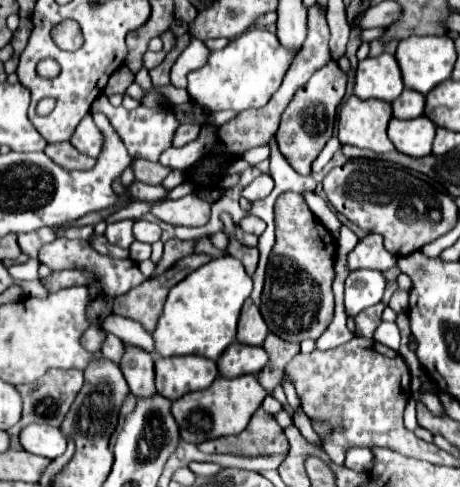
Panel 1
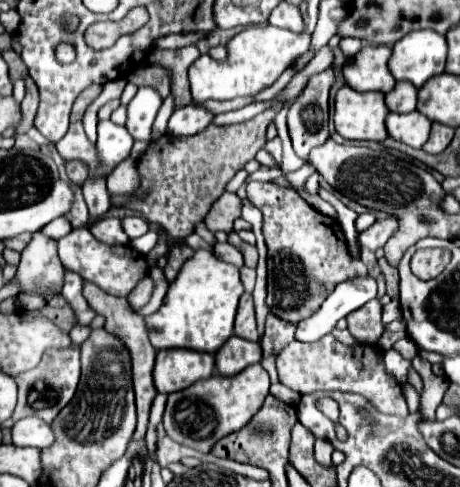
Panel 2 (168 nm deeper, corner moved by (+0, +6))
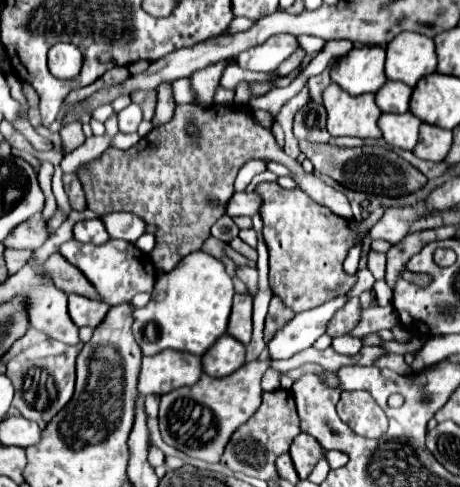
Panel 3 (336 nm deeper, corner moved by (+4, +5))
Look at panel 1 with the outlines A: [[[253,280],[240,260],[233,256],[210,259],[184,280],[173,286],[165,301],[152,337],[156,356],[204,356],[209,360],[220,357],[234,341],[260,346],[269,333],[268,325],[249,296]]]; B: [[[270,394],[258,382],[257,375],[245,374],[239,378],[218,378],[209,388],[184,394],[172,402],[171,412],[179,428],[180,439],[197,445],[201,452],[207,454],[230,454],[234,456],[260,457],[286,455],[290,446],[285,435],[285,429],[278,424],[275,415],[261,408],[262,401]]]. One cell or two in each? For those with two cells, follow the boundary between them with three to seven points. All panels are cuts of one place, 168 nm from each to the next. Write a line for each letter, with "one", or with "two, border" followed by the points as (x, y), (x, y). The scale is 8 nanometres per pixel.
A: two, border (249, 297), (241, 305), (236, 325), (236, 340)
B: two, border (260, 406), (251, 416), (247, 425), (238, 433), (205, 439), (197, 445)

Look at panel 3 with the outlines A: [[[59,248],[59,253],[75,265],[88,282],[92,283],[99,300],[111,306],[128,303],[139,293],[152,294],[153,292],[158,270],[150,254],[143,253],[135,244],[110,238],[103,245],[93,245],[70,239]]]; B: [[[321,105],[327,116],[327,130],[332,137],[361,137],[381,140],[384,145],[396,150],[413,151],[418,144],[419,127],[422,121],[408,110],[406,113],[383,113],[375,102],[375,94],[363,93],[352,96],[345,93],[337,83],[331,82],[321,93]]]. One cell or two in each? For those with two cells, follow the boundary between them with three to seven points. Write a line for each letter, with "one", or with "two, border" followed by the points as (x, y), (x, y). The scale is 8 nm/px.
A: one
B: two, border (382, 111), (376, 121), (381, 133), (381, 139)

